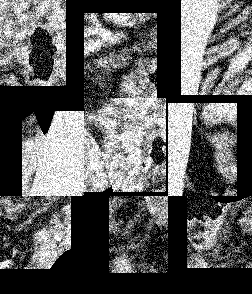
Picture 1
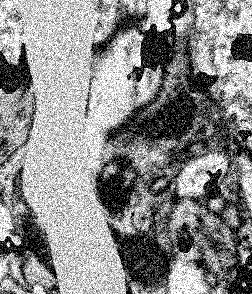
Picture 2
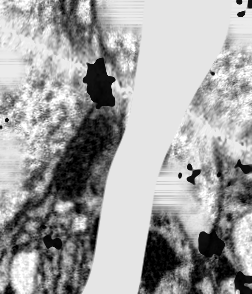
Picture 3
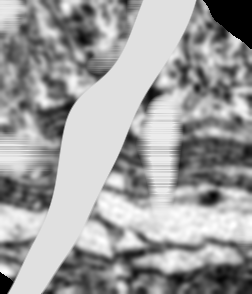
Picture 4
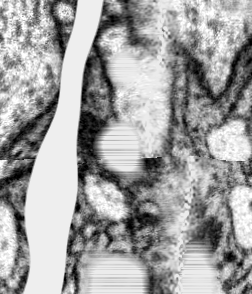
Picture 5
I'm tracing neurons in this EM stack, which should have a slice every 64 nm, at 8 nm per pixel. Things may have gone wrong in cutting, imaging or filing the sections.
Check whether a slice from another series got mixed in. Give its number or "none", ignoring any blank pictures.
4

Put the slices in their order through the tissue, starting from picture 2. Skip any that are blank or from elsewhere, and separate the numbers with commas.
2, 5, 1, 3

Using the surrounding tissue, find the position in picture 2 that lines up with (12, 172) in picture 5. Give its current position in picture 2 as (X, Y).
(246, 162)

